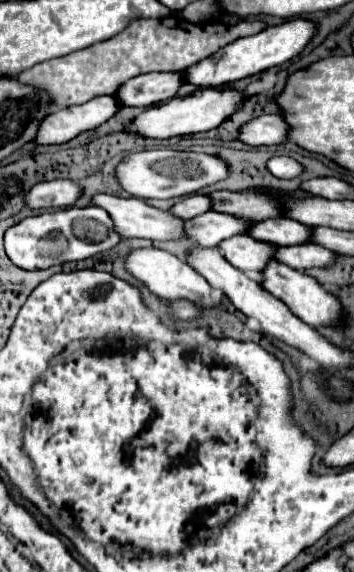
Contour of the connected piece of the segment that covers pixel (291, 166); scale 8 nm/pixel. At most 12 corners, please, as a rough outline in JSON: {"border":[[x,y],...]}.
{"border":[[274,156],[266,166],[278,178],[296,178],[304,166],[290,156]]}

